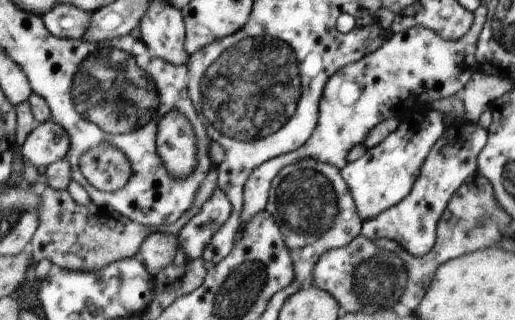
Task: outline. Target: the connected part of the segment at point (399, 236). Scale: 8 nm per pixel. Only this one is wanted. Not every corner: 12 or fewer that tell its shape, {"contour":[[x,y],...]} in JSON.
{"contour":[[462,120],[425,157],[409,194],[360,236],[413,256],[432,246],[451,195],[476,172],[486,130]]}

